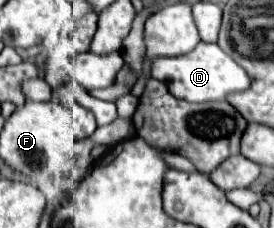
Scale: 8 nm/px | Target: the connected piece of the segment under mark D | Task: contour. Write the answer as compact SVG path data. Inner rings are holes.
M198 43L196 49L190 51L188 55L156 59L156 63L152 63L152 77L166 83L166 87L178 99L192 103L224 101L226 95L250 87L250 77L246 75L246 71L230 55L226 55L216 43Z

